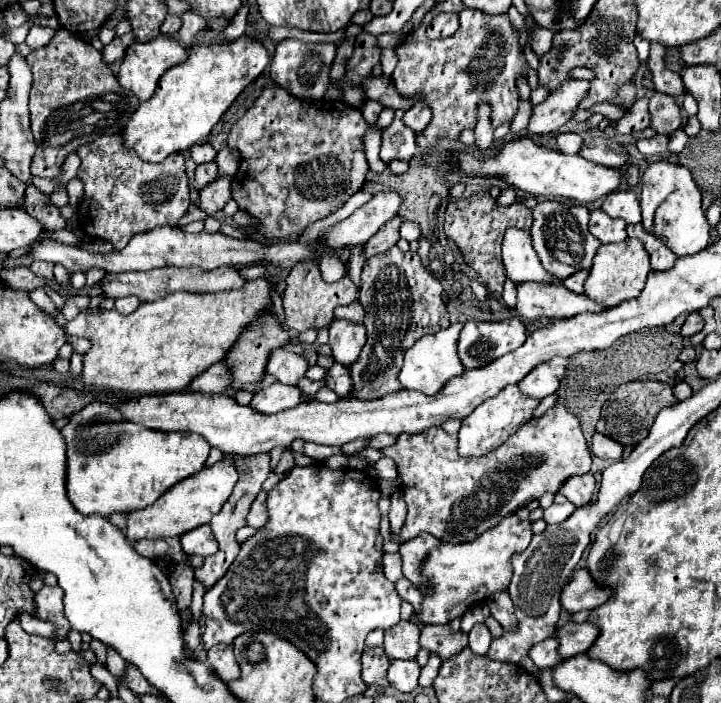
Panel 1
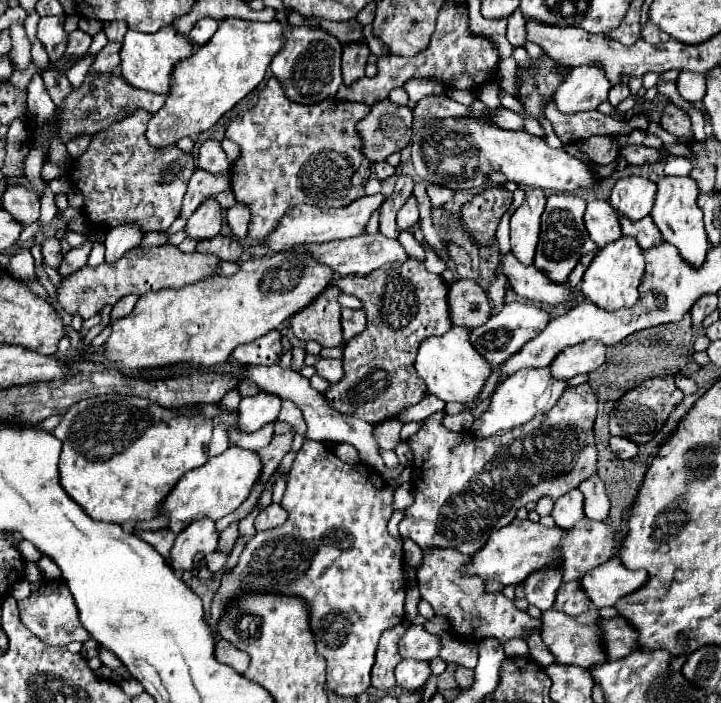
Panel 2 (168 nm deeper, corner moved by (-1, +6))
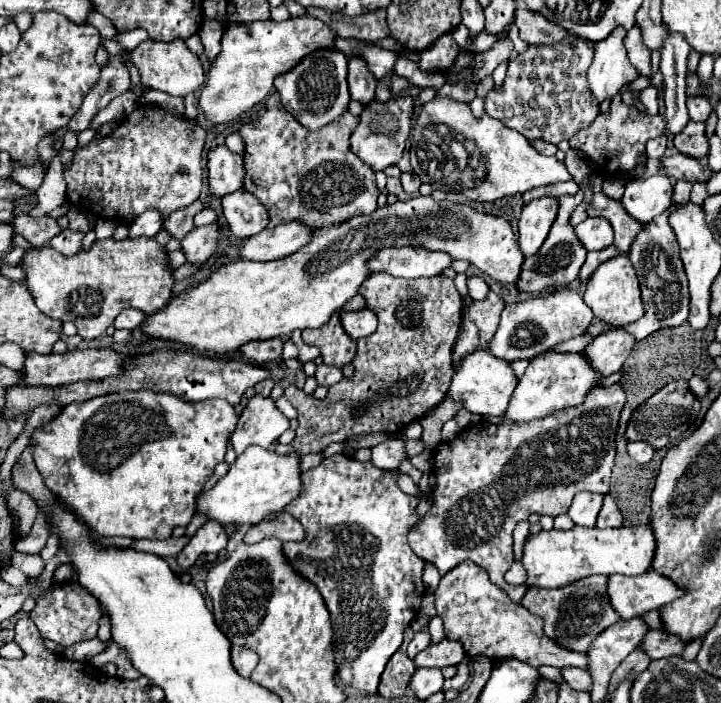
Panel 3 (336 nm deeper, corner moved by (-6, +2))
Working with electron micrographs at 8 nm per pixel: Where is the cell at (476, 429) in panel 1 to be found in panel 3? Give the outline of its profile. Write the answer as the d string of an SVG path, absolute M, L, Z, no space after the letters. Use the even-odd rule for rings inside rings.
M567 352L539 354L529 362L525 374L519 378L519 384L513 390L513 396L511 396L511 402L509 402L505 414L489 418L489 422L493 422L493 424L531 422L537 418L545 418L563 408L583 402L587 390L591 390L599 380L601 380L601 376L595 374L595 370L591 370L591 366L587 366L587 360L583 358L583 354L577 354L577 352L575 354L567 354Z

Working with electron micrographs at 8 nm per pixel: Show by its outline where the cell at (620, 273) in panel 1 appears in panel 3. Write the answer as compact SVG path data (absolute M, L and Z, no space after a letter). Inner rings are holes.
M619 254L607 262L603 262L589 278L587 290L585 290L585 304L593 310L597 318L603 318L607 324L621 328L625 324L631 324L643 316L643 304L641 304L641 292L639 292L639 280L635 274L635 268L631 260L625 254Z

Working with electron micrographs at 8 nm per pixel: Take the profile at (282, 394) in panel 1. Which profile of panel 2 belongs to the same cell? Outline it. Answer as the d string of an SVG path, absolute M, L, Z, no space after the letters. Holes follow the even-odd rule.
M260 392L250 398L242 398L238 406L238 428L242 432L256 432L266 424L278 420L280 398Z

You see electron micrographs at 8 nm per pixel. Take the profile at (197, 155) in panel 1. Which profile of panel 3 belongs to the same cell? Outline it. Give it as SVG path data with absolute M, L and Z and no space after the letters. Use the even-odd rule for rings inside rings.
M215 146L207 156L209 188L215 196L225 196L243 186L243 158L225 146Z

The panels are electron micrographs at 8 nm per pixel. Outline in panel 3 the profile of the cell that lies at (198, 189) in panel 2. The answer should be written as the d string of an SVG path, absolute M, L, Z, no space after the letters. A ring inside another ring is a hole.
M197 200L191 206L181 208L175 214L171 214L171 218L167 220L167 224L163 228L167 228L171 232L171 236L175 236L175 238L183 238L193 228L193 216L199 210L203 210L203 202L201 200Z

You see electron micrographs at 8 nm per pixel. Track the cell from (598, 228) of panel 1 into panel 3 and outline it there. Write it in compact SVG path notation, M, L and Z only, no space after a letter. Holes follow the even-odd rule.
M587 218L575 226L577 238L587 250L603 250L613 244L613 226L605 218Z

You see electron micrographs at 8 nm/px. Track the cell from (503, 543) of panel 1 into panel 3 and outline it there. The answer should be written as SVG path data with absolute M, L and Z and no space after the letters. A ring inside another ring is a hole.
M573 526L569 530L541 530L539 534L529 534L525 544L523 544L523 556L521 564L527 572L525 586L527 588L563 588L569 586L571 582L577 582L585 576L591 574L625 574L625 576L637 576L641 572L647 572L651 566L655 550L655 538L649 526L621 526L621 528L583 528L583 526Z

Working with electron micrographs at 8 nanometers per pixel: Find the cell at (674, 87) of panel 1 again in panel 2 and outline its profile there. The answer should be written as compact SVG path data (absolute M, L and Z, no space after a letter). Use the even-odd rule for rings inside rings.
M650 20L642 26L642 38L650 44L658 44L658 42L666 42L670 36L662 30L658 30L658 26L654 26Z

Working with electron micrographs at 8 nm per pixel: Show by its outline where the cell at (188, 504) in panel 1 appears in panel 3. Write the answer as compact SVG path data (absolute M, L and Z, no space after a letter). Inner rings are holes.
M249 446L237 460L229 466L227 474L207 492L199 492L195 512L207 520L215 520L223 526L227 524L257 524L267 512L283 510L287 502L297 498L301 490L299 478L299 456L277 456L273 450L259 446Z

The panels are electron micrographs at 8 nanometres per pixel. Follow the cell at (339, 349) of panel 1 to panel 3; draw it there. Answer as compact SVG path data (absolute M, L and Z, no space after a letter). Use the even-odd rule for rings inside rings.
M369 308L357 312L341 312L341 324L353 340L359 340L377 328L377 316Z

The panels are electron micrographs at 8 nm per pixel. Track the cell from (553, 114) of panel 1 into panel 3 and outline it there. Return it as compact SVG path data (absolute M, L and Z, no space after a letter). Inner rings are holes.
M617 28L605 40L595 44L595 56L587 70L587 82L597 102L613 98L627 84L627 78L635 80L639 76L625 52L625 34L627 32L623 28Z

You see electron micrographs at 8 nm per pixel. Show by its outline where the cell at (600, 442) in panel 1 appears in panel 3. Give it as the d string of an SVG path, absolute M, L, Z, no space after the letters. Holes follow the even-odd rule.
M631 442L631 444L627 444L627 452L639 464L647 464L653 458L655 450L647 442Z

